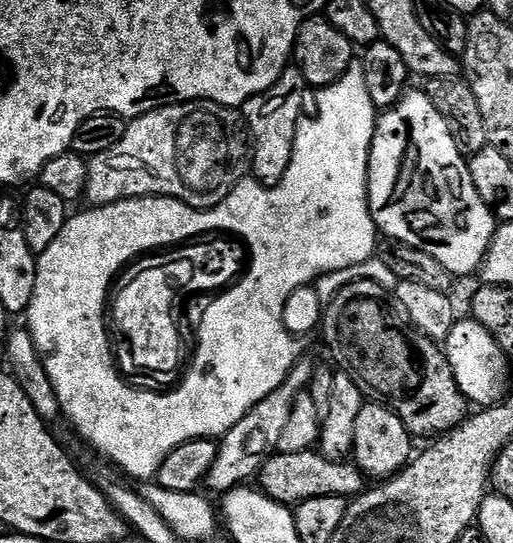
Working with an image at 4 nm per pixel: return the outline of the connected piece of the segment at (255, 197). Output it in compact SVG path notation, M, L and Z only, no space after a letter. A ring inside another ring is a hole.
M360 64L350 65L349 70L338 81L326 85L324 89L316 90L315 96L317 96L317 114L310 121L308 118L302 120L298 125L295 147L291 155L291 167L287 167L287 175L283 175L283 179L275 188L263 189L253 179L240 181L231 191L231 195L227 195L227 199L223 199L223 203L219 203L213 209L193 209L181 201L176 201L174 197L132 197L110 205L89 207L86 208L86 213L77 213L74 217L72 214L66 220L63 231L59 231L55 243L51 243L51 247L47 247L47 251L43 251L37 257L35 295L27 310L27 318L29 317L27 328L33 337L37 352L41 354L41 362L44 363L47 375L51 379L51 387L55 387L55 395L61 404L62 414L66 418L69 416L70 423L81 432L83 440L90 441L107 460L114 461L127 476L138 477L138 482L145 483L156 478L163 459L167 459L167 455L171 455L171 451L175 451L175 447L188 441L224 437L227 431L231 431L231 427L235 427L235 423L239 423L239 419L246 417L258 403L267 399L267 395L271 395L271 391L275 391L285 382L287 375L302 356L302 342L298 338L292 337L283 327L283 307L287 303L287 299L291 299L291 295L296 289L312 286L313 280L323 276L324 273L341 273L344 269L353 269L356 265L363 264L372 253L374 256L378 252L377 224L373 221L369 210L369 152L373 146L379 111L371 103L371 95L367 95L367 79L363 79ZM216 225L222 225L223 231L227 235L238 233L249 244L247 256L253 265L253 274L249 275L249 281L245 281L245 285L229 287L229 297L225 297L225 301L221 301L217 296L210 300L210 305L206 307L205 314L201 317L201 326L197 329L197 354L193 357L193 366L190 367L185 382L170 395L169 401L148 401L143 394L136 393L135 390L125 386L124 379L117 374L117 369L113 366L112 352L114 350L107 344L105 337L101 337L101 293L105 293L105 281L109 281L109 273L113 273L113 269L117 269L117 265L121 265L121 261L125 261L125 257L133 257L133 253L137 253L137 249L149 249L149 245L165 245L165 241L177 241L177 237L189 237L189 233L197 233L197 229L213 229Z

